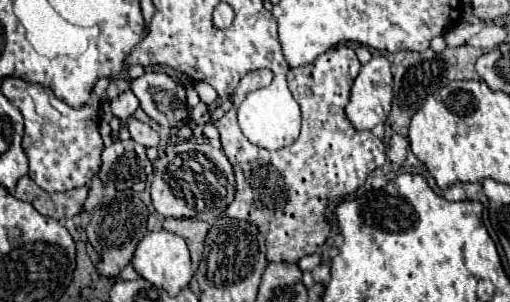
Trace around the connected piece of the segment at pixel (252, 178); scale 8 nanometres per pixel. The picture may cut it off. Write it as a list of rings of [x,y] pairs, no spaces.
[[[348,46],[332,48],[312,64],[290,68],[288,86],[302,108],[302,132],[294,144],[282,150],[262,150],[250,144],[240,132],[236,108],[246,98],[248,78],[240,80],[232,94],[234,108],[214,122],[236,174],[236,198],[228,206],[226,216],[258,224],[266,238],[268,262],[296,264],[302,256],[316,252],[330,234],[330,224],[324,216],[328,202],[356,192],[368,174],[386,160],[382,140],[370,130],[354,130],[344,114],[352,82],[360,68],[360,60]]]

